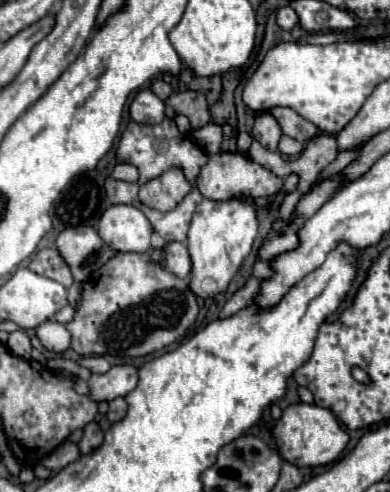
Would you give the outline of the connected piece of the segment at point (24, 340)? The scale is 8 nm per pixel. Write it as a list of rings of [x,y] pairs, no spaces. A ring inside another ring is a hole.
[[[17,329],[13,333],[9,333],[9,341],[7,341],[7,347],[9,351],[15,355],[15,357],[21,357],[21,359],[31,359],[31,341],[27,337],[25,331]]]

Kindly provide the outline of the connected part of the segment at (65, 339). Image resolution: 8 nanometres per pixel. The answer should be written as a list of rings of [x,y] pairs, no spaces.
[[[45,321],[45,325],[37,327],[37,339],[51,353],[63,353],[71,347],[71,335],[65,325],[57,321]]]

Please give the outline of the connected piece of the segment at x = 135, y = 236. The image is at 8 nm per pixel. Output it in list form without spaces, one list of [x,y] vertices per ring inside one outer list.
[[[111,205],[99,221],[101,239],[115,251],[145,253],[151,249],[153,225],[133,205]]]

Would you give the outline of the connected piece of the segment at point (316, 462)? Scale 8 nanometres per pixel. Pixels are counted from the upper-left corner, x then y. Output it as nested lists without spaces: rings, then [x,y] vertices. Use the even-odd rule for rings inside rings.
[[[296,403],[289,405],[281,419],[277,421],[275,429],[275,445],[285,461],[289,461],[295,467],[319,467],[319,465],[329,465],[339,455],[349,443],[349,433],[339,425],[335,413],[327,407],[319,407],[315,403]]]

